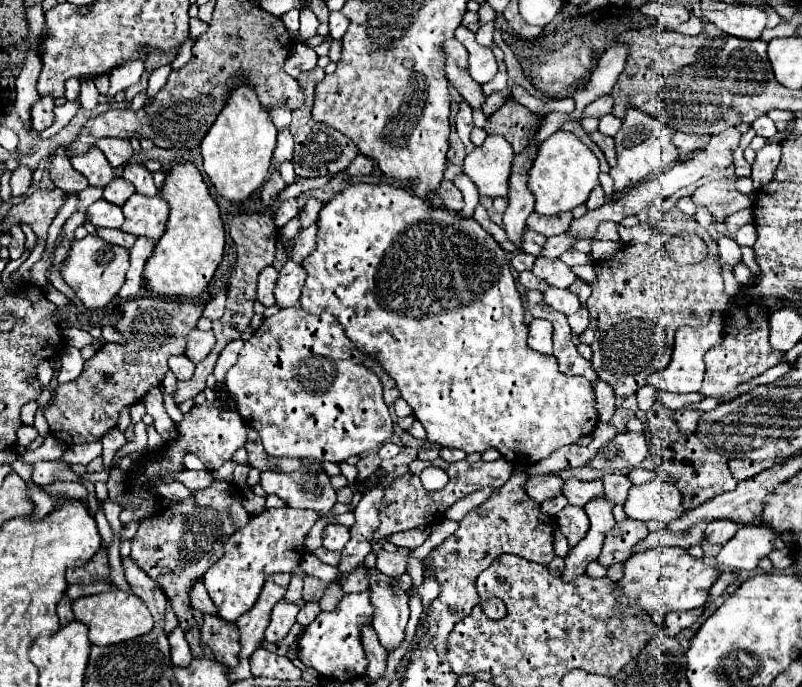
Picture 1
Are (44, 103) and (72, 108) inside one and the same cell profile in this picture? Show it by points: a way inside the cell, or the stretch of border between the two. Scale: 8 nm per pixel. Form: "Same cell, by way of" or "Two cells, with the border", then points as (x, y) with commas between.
Two cells, with the border (31, 129), (34, 129), (34, 131), (40, 133), (48, 129), (50, 126), (52, 126), (52, 124), (55, 122), (54, 108), (56, 106)

